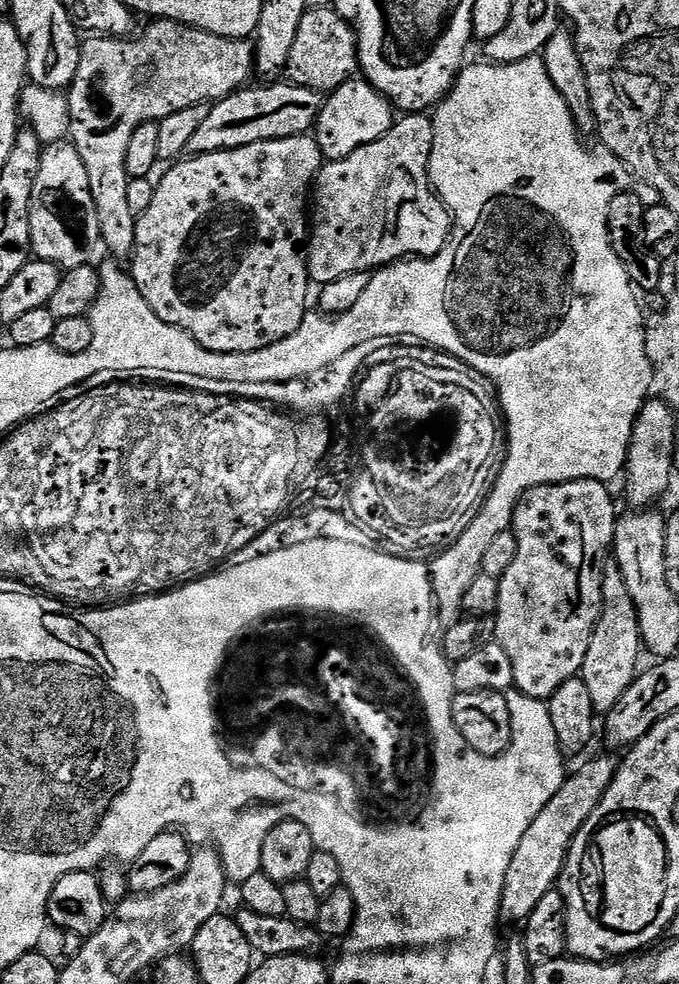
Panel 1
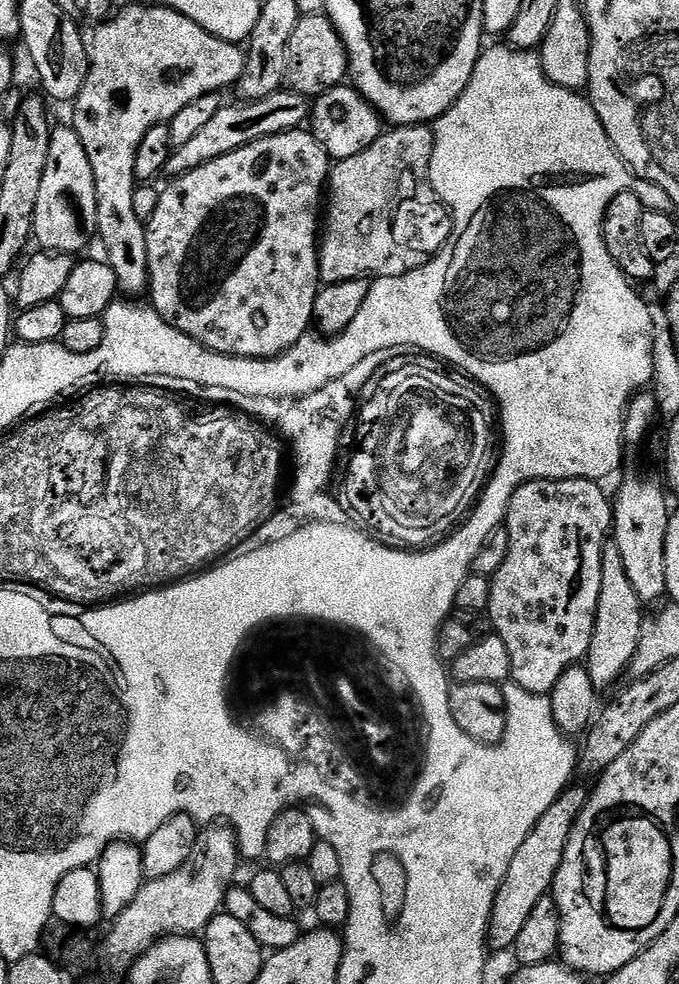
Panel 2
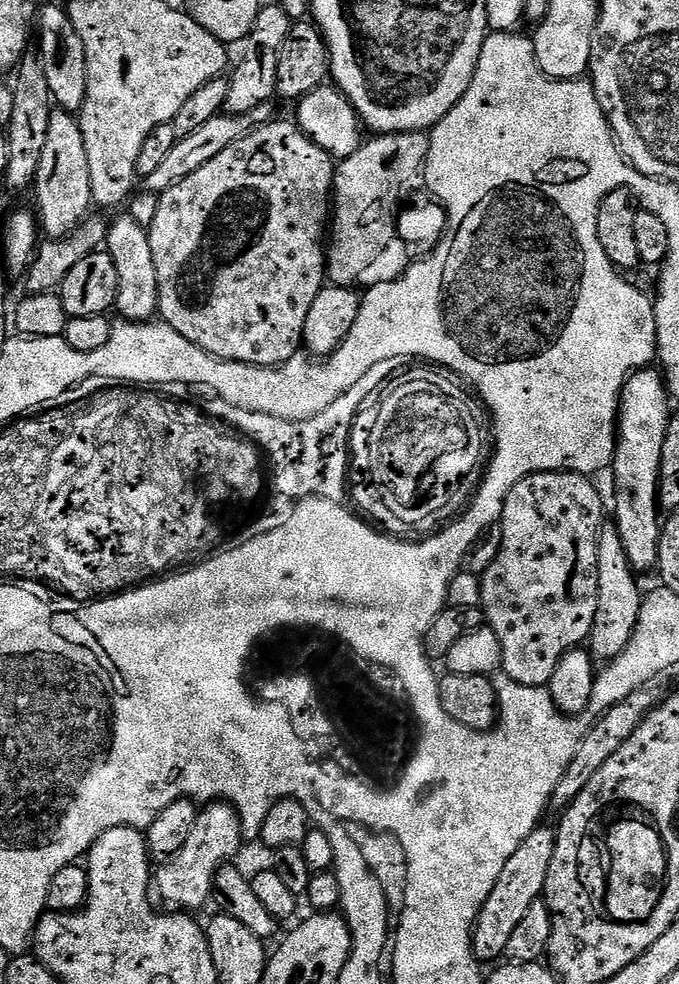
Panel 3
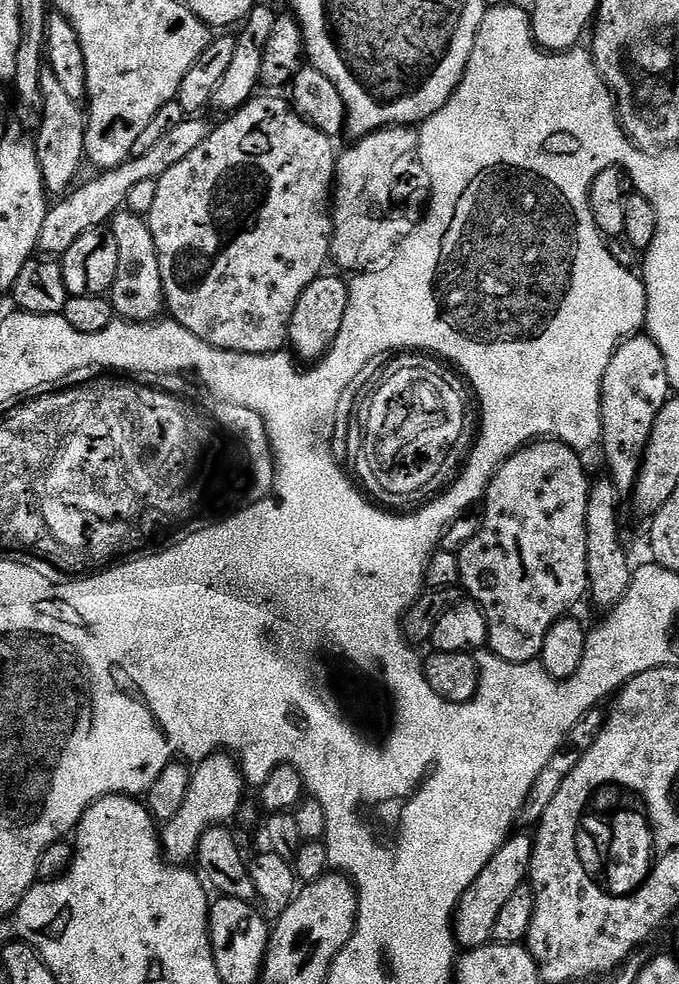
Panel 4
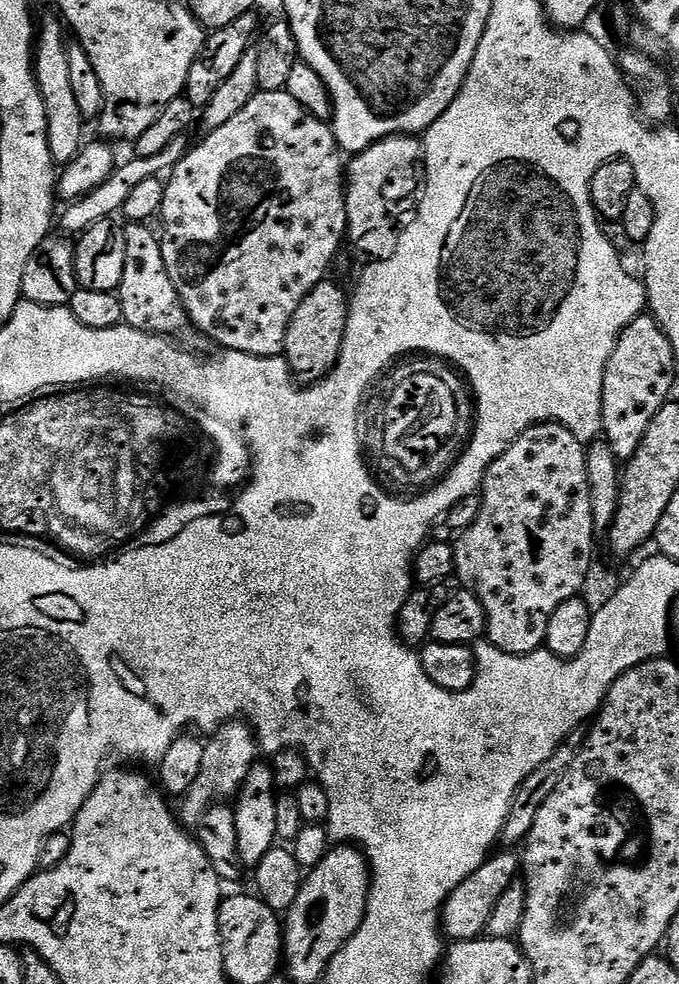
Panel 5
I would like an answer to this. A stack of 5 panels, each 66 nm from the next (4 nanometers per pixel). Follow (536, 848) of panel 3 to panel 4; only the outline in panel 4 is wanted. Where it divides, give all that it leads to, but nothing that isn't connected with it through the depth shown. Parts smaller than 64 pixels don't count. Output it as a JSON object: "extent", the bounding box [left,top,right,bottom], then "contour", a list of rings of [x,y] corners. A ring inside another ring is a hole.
{"extent":[454,835,534,949],"contour":[[[513,835],[508,843],[500,848],[496,857],[488,864],[488,869],[482,873],[475,884],[460,900],[460,906],[454,913],[454,931],[456,943],[463,949],[482,948],[494,936],[494,924],[498,922],[498,914],[514,894],[529,879],[532,870],[532,854],[534,840],[530,835]],[[524,880],[524,881],[523,881]]]}

